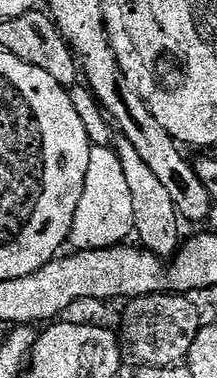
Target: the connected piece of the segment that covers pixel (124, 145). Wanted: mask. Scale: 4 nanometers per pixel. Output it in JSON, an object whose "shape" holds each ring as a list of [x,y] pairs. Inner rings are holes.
{"shape":[[[116,138],[113,149],[119,154],[121,169],[125,169],[125,181],[129,184],[129,194],[133,196],[134,234],[139,235],[138,242],[153,254],[170,260],[181,246],[181,238],[179,239],[181,216],[177,205],[173,205],[173,200],[169,197],[169,192],[165,190],[165,185],[161,185],[158,177],[149,170],[149,165],[141,161],[137,149],[133,149],[133,145],[127,139]]]}

